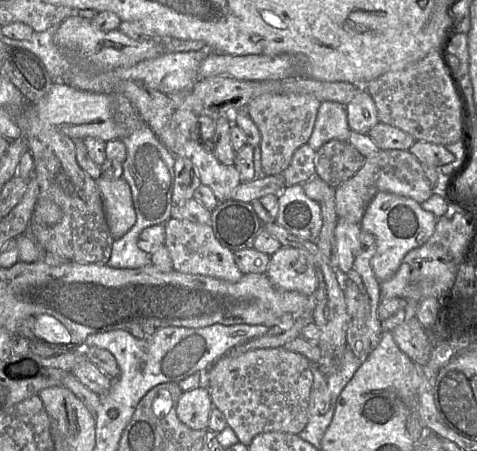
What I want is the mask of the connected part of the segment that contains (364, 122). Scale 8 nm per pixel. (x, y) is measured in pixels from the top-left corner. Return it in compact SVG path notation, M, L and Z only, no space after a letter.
M360 90L352 101L345 105L345 110L351 131L368 135L371 128L379 123L375 103L365 90Z

